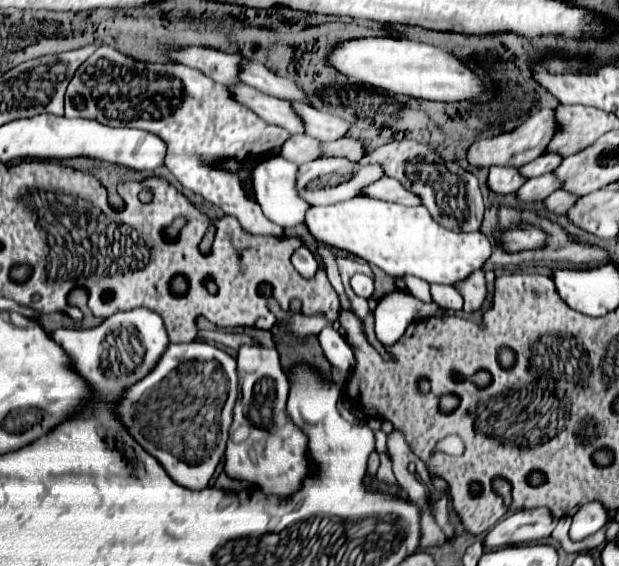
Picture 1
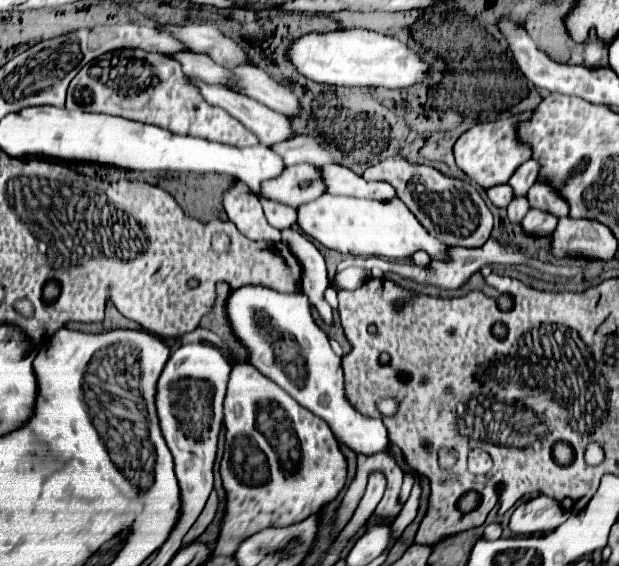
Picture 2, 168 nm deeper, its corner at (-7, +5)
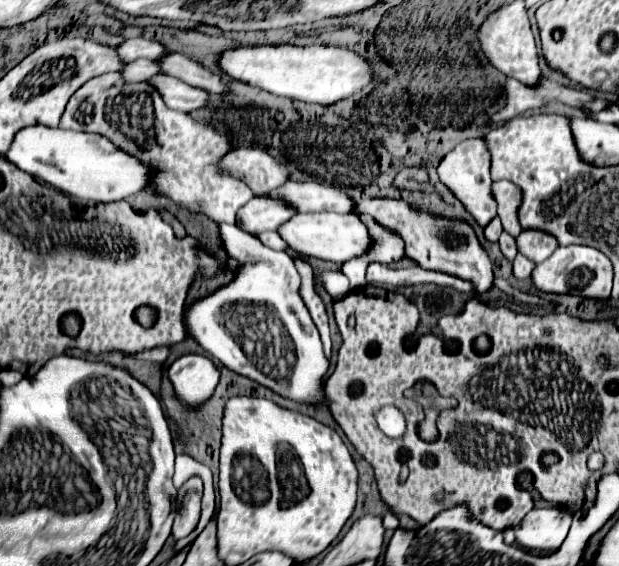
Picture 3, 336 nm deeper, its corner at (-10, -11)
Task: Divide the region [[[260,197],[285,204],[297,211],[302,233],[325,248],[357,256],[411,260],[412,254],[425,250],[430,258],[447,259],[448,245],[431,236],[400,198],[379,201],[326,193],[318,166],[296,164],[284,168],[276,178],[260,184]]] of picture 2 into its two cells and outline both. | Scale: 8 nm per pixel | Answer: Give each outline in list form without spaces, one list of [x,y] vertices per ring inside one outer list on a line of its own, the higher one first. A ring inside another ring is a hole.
[[[296,164],[284,168],[284,172],[276,178],[261,183],[259,196],[296,209],[301,204],[318,199],[323,193],[326,189],[318,166]]]
[[[323,193],[318,199],[296,208],[297,225],[302,233],[325,248],[357,256],[411,260],[412,254],[425,250],[430,258],[447,259],[448,245],[431,236],[400,198],[379,201]]]

